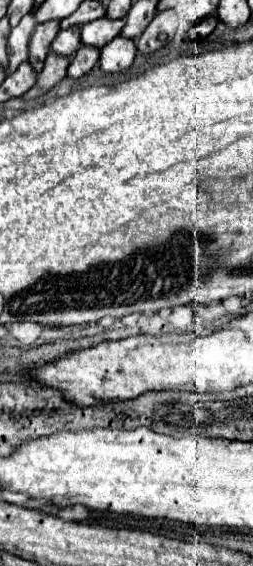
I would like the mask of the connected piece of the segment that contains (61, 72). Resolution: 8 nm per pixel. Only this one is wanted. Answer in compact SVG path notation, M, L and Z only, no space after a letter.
M49 52L47 60L45 60L45 66L43 66L41 74L37 76L35 85L22 98L31 100L45 94L45 92L49 92L57 82L61 82L65 78L67 66L69 66L69 58Z

